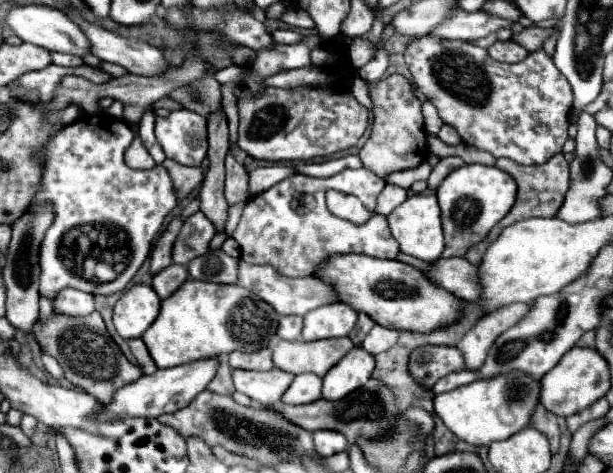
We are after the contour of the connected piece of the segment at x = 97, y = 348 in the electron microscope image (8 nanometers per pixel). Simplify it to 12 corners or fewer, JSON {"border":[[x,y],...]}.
{"border":[[100,312],[50,314],[32,336],[98,402],[140,378]]}

